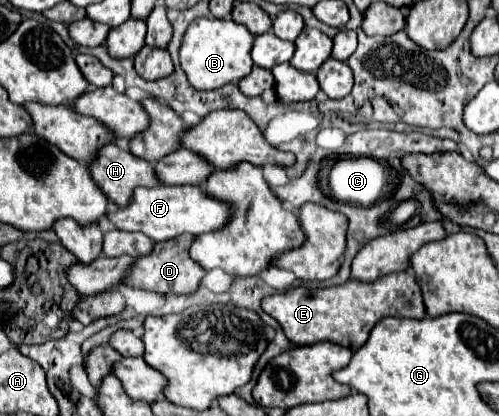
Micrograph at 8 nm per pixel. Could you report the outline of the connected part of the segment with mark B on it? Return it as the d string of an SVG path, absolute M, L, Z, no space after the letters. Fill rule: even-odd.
M198 18L194 20L180 46L180 64L186 72L190 84L196 90L214 90L230 82L242 80L254 68L250 58L254 36L240 24L234 24L230 18Z

